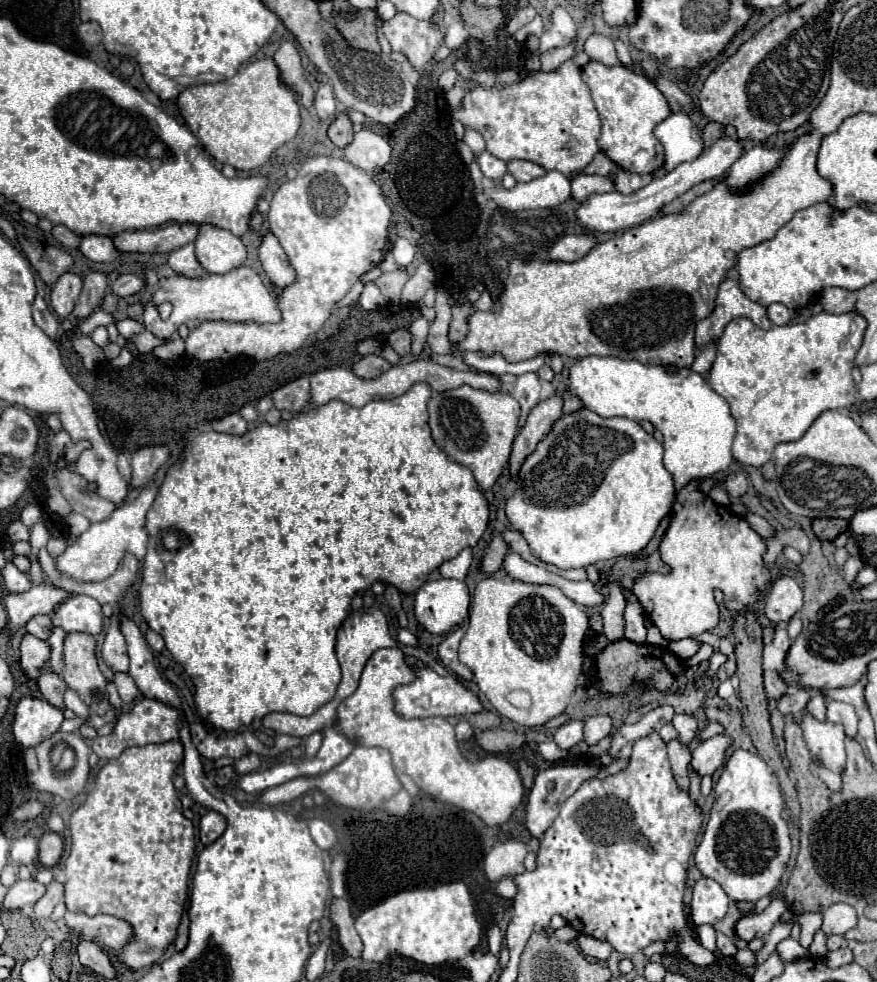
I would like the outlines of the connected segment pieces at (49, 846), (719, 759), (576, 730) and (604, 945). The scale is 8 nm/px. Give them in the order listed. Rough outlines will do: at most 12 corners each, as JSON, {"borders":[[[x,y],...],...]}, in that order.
{"borders":[[[55,832],[39,838],[39,864],[55,866],[63,854],[63,838]],[[717,734],[693,750],[693,768],[713,774],[733,740]],[[583,722],[559,726],[553,740],[569,750],[583,740]],[[591,936],[577,938],[577,944],[591,958],[607,960],[613,952],[609,942]]]}

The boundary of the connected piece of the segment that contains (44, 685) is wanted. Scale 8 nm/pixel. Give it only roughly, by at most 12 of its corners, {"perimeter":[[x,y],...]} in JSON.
{"perimeter":[[51,668],[41,670],[43,698],[65,710],[65,682]]}

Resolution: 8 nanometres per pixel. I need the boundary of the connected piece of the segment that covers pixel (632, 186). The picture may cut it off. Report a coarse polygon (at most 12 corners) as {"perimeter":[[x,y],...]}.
{"perimeter":[[623,168],[609,174],[617,192],[633,194],[653,174],[633,174]]}

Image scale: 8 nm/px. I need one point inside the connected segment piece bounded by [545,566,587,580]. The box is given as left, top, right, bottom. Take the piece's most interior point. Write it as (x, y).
(569, 574)

